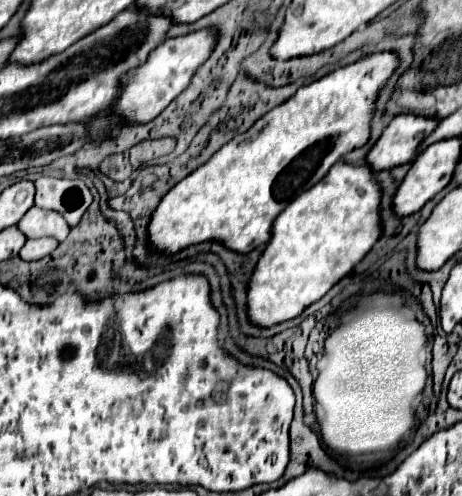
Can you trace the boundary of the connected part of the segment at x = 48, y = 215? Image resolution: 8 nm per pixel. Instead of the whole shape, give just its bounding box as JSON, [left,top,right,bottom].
[18,206,70,242]

